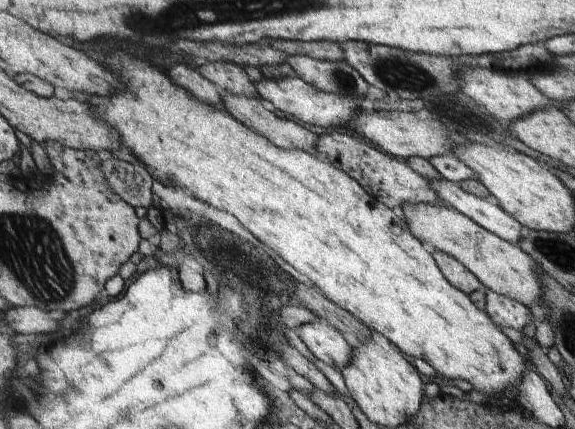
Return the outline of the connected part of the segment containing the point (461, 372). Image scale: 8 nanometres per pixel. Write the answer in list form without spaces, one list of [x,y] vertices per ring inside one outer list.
[[[112,51],[104,64],[123,79],[123,89],[106,97],[94,95],[90,102],[95,104],[103,121],[119,135],[122,148],[128,148],[158,179],[164,181],[170,176],[173,184],[182,190],[186,188],[192,198],[200,198],[222,212],[234,214],[246,230],[250,230],[262,244],[266,242],[270,250],[300,274],[308,276],[324,292],[323,295],[340,308],[344,308],[346,294],[346,310],[386,336],[410,360],[422,358],[438,374],[466,380],[480,392],[504,392],[508,386],[517,386],[516,396],[519,396],[519,384],[527,371],[526,362],[517,351],[520,347],[502,333],[485,311],[474,306],[469,295],[447,281],[432,255],[409,231],[406,220],[398,211],[374,200],[355,178],[318,154],[299,148],[276,148],[264,136],[236,122],[226,110],[220,112],[220,108],[196,100],[148,60],[123,51]]]

